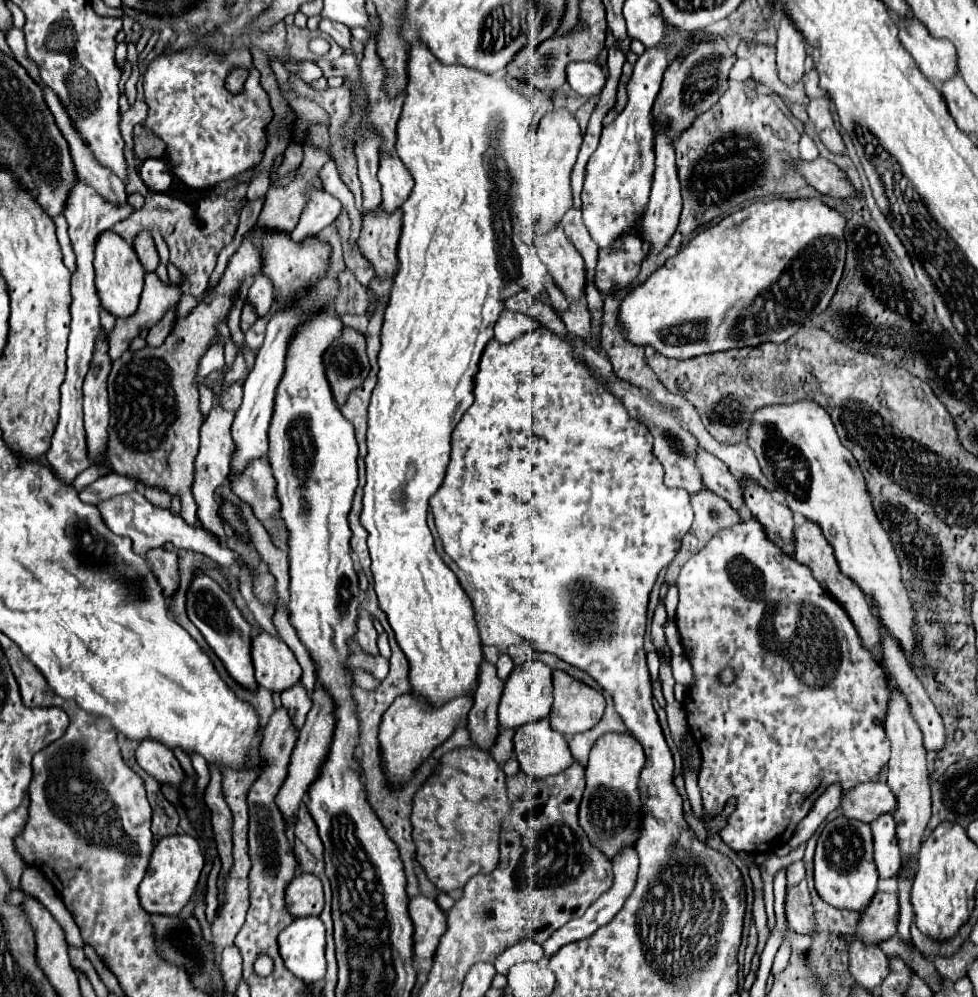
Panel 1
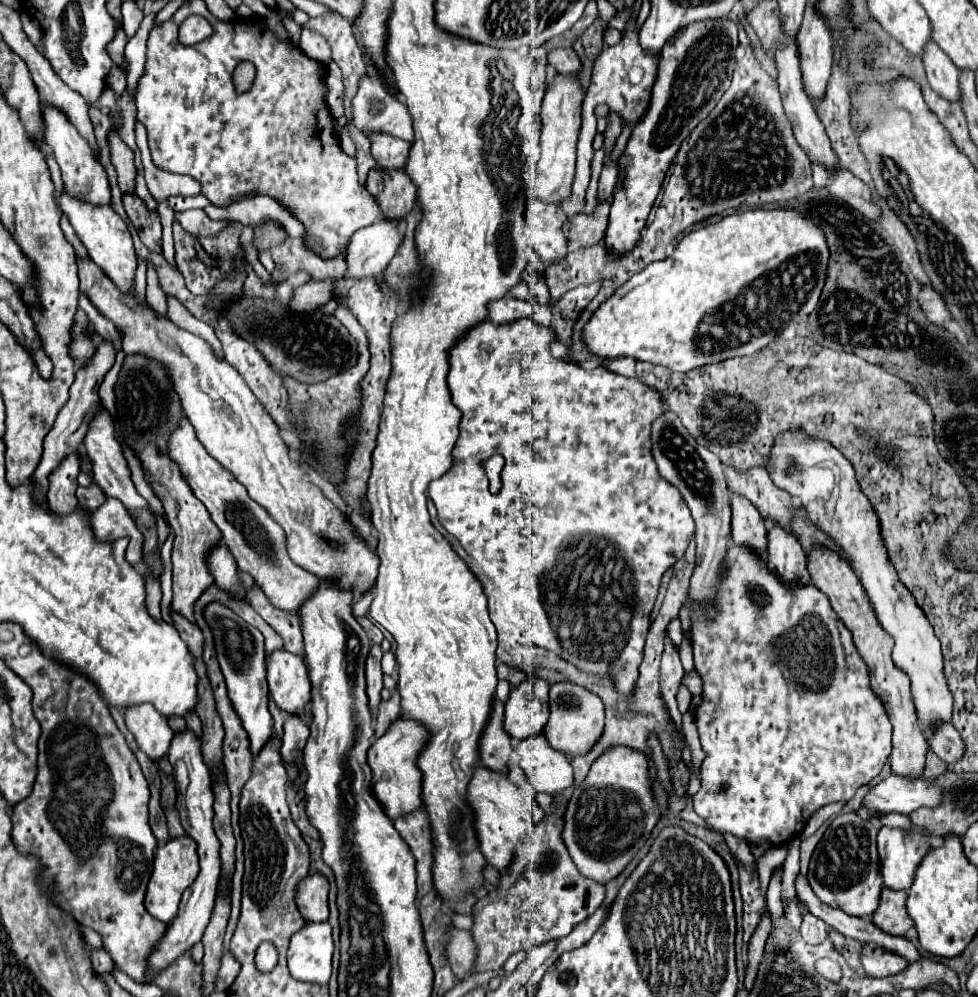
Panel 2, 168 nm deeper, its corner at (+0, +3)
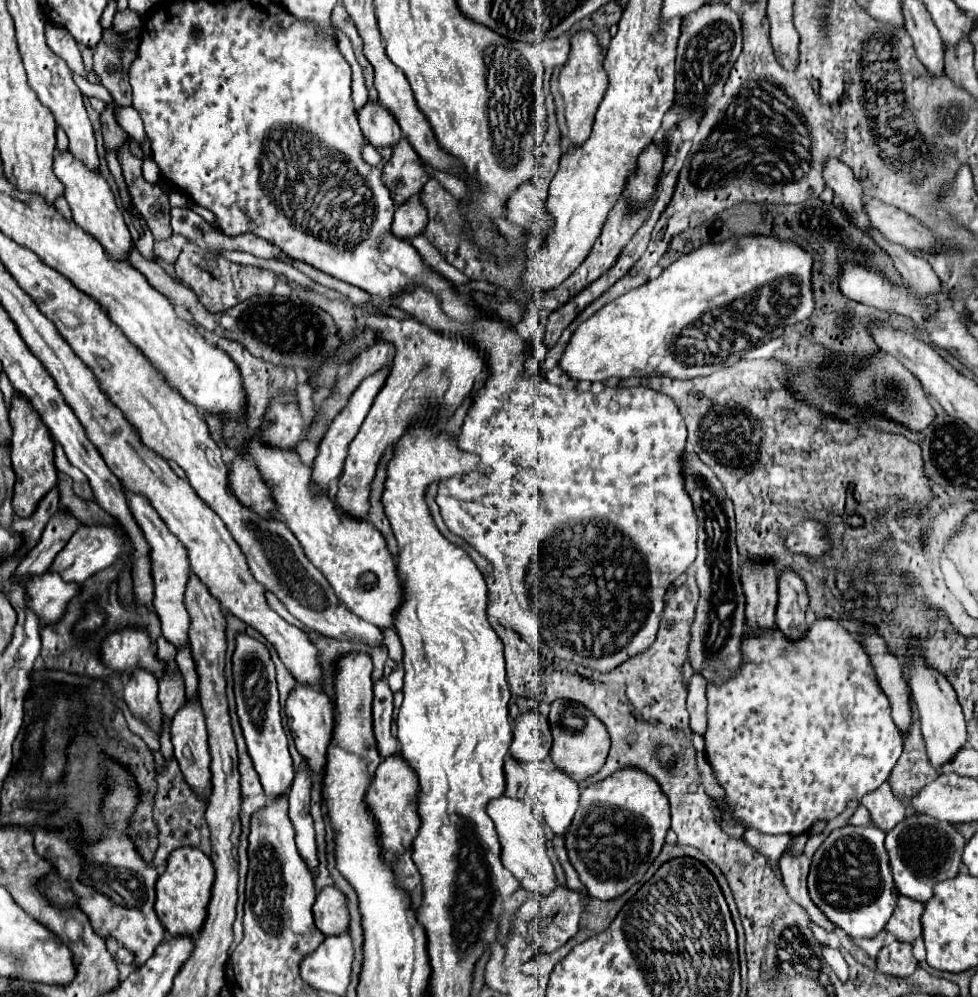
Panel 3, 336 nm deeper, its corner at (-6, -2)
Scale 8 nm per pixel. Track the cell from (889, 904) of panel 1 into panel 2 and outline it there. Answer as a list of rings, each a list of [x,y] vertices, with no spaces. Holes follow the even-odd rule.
[[[883,888],[881,902],[875,914],[871,916],[873,924],[877,924],[883,932],[891,936],[905,936],[905,932],[913,926],[913,920],[909,918],[905,908],[905,900],[907,900],[907,892]]]

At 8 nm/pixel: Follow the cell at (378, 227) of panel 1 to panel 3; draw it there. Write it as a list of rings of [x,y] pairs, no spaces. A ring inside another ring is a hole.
[[[403,137],[393,149],[393,157],[383,167],[383,181],[389,187],[393,201],[401,205],[413,195],[419,195],[427,179],[429,175],[425,171],[425,163],[415,153],[407,137]]]

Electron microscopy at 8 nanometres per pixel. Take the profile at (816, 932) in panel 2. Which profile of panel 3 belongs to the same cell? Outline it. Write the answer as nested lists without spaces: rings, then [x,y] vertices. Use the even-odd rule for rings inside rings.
[[[823,947],[823,955],[825,955],[825,961],[833,967],[833,971],[837,973],[837,977],[841,979],[841,981],[845,981],[847,979],[847,963],[845,963],[845,959],[843,959],[843,955],[837,951],[837,949],[829,949],[829,947]]]

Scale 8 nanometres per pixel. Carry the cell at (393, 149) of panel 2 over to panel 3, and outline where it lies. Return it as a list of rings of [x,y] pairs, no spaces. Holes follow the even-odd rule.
[[[367,101],[359,111],[359,127],[365,135],[365,139],[375,147],[395,147],[401,139],[401,127],[397,119],[383,109],[381,103]]]

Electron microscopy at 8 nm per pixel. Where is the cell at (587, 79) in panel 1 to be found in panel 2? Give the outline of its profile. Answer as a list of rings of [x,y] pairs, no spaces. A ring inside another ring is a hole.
[[[557,48],[549,52],[549,64],[557,68],[559,74],[573,74],[579,76],[581,72],[581,60],[573,48]]]

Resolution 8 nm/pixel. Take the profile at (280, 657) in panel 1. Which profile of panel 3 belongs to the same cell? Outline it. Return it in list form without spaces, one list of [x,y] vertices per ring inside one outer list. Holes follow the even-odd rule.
[[[297,685],[295,691],[291,691],[287,699],[287,717],[289,717],[289,729],[293,733],[293,741],[297,751],[307,759],[311,771],[319,777],[323,777],[325,771],[325,759],[327,759],[327,747],[333,737],[335,717],[333,717],[333,705],[325,693],[313,691],[307,685]]]

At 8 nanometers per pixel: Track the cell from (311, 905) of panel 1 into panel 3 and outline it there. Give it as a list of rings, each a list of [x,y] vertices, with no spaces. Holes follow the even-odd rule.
[[[325,887],[313,905],[315,925],[317,929],[331,937],[331,935],[343,935],[349,933],[349,909],[345,895],[335,887]]]

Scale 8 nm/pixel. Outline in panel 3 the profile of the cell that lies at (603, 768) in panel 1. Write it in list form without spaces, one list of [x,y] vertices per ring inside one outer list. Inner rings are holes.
[[[621,769],[609,779],[603,779],[599,783],[591,783],[581,791],[579,811],[575,813],[575,819],[571,827],[565,833],[565,849],[569,855],[571,865],[575,867],[581,883],[585,885],[589,897],[611,901],[627,893],[635,883],[643,879],[649,865],[657,859],[665,835],[669,831],[669,803],[655,779],[651,779],[647,773],[637,769]]]

